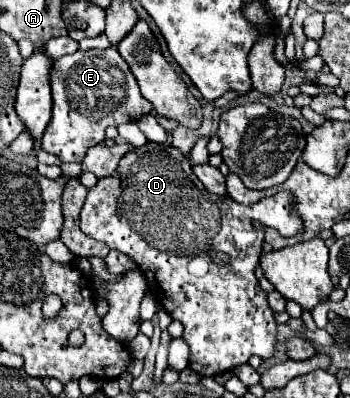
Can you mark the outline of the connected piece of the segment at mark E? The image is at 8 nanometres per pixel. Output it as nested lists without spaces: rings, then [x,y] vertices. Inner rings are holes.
[[[117,47],[107,49],[89,49],[65,55],[55,61],[51,73],[51,89],[53,89],[53,117],[41,137],[41,149],[57,155],[61,161],[77,161],[83,163],[83,157],[89,147],[101,143],[105,139],[107,127],[117,127],[121,123],[135,123],[139,117],[153,111],[153,105],[139,93],[139,85],[125,63],[125,59],[117,53]]]

